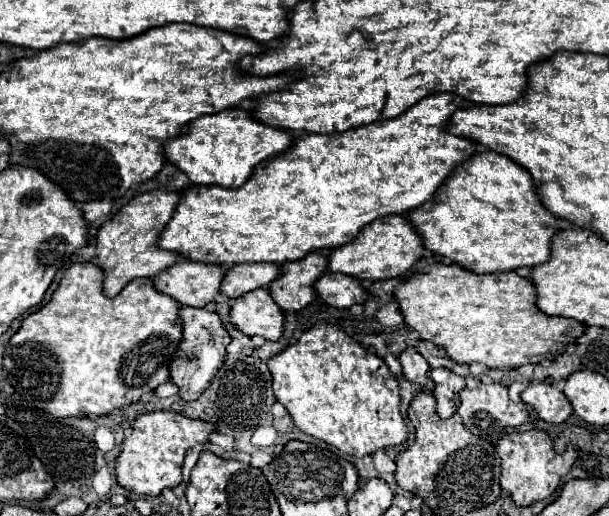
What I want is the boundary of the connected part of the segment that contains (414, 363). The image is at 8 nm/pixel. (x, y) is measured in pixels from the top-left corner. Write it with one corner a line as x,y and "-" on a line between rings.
408,346
402,354
400,354
400,362
402,362
402,372
404,376
410,380
410,382
416,382
420,384
424,390
432,390
434,384
432,380
428,378
428,362
422,358
422,354
414,348
414,346

